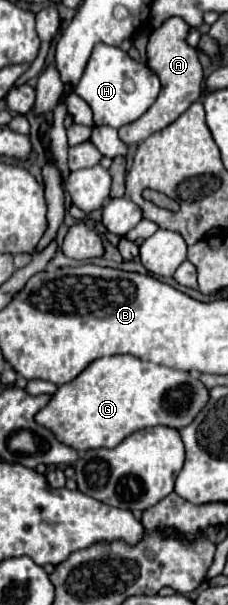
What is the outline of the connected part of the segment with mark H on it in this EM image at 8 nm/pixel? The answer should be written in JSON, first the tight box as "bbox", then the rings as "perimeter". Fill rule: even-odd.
{"bbox":[75,44,161,128],"perimeter":[[[97,44],[93,48],[83,78],[75,86],[75,94],[79,94],[91,106],[95,126],[111,126],[111,128],[121,128],[139,120],[155,102],[159,90],[161,82],[147,64],[137,62],[121,48],[107,44]]]}

